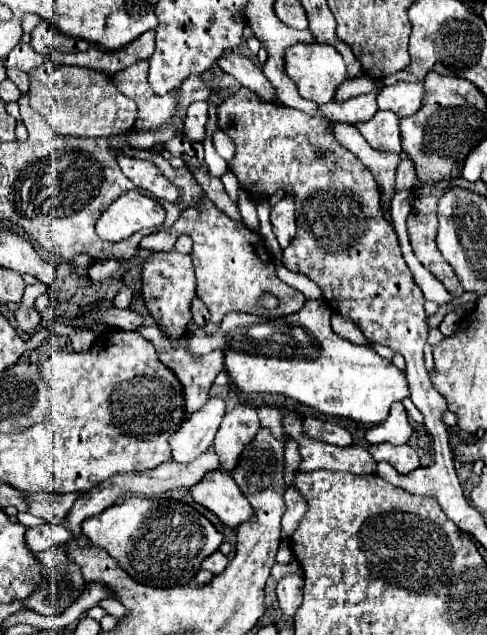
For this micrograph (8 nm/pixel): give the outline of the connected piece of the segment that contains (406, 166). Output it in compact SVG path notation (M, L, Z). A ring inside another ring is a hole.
M410 159L400 161L400 165L398 165L398 173L396 173L396 185L398 185L398 191L402 191L402 189L410 189L412 183L414 183L416 179L418 179L418 177L416 177L416 173L414 173L414 165L412 165L412 161L410 161Z

